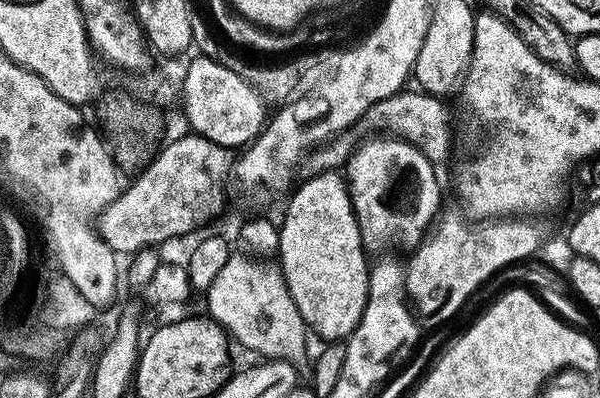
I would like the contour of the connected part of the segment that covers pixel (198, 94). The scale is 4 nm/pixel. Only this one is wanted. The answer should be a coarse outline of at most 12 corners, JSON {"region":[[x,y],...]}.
{"region":[[193,58],[179,97],[196,136],[248,146],[267,104],[241,76]]}

